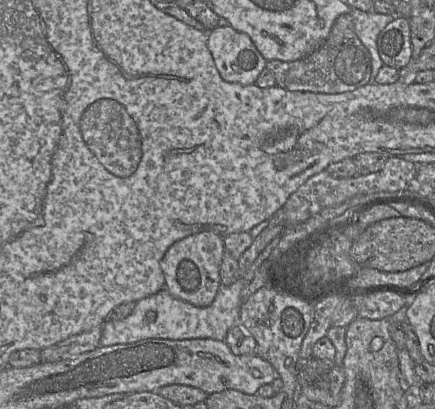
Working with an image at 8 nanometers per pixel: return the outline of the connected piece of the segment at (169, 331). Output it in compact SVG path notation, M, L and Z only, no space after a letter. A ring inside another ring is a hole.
M238 279L231 285L221 284L213 302L207 307L197 307L171 295L167 289L136 302L129 316L121 320L108 319L102 325L100 346L129 344L145 339L214 339L225 341L228 331L240 326L240 293L248 282Z

